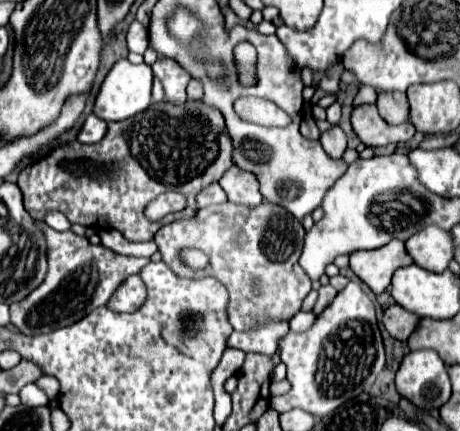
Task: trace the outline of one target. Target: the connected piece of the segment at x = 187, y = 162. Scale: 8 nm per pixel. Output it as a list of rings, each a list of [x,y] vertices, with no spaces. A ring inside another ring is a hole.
[[[186,100],[184,104],[172,104],[172,102],[158,102],[150,104],[144,114],[136,114],[128,120],[120,122],[108,122],[108,130],[104,138],[96,144],[80,144],[80,142],[68,142],[52,148],[46,156],[40,160],[28,164],[20,170],[18,186],[24,194],[24,206],[28,214],[34,220],[44,220],[46,212],[62,212],[72,224],[82,224],[88,228],[114,228],[122,232],[126,240],[142,242],[152,240],[154,234],[174,222],[174,220],[190,220],[198,212],[196,194],[206,188],[212,182],[218,182],[218,178],[232,166],[232,138],[226,130],[224,116],[218,108],[204,104],[202,100]],[[166,190],[178,190],[186,196],[188,206],[182,212],[168,214],[158,222],[150,222],[144,216],[144,206]]]

